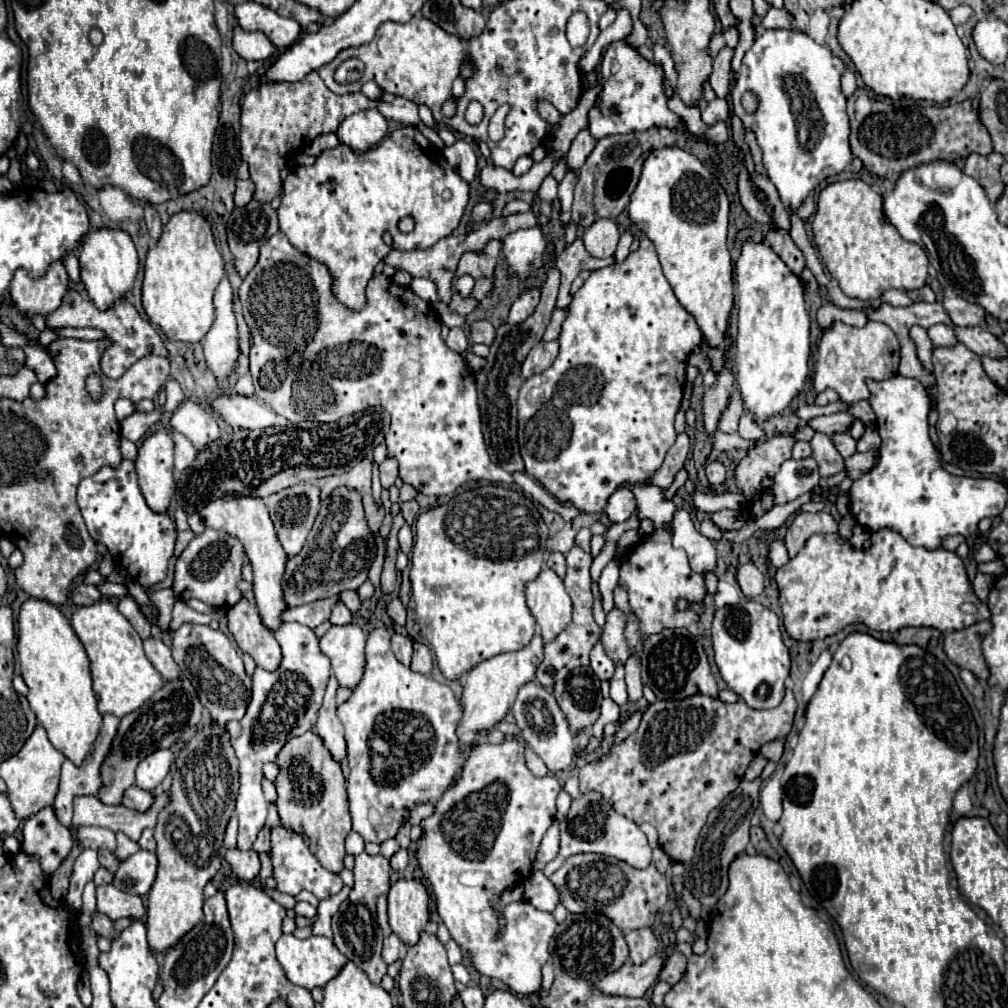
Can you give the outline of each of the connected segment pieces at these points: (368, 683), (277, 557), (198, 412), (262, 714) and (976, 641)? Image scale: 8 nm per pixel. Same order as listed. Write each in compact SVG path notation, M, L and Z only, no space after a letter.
M383 625L369 633L365 649L365 675L353 689L351 697L337 709L337 715L345 727L347 741L347 793L353 829L365 841L373 843L383 843L385 839L395 837L399 827L409 819L409 811L415 805L435 805L435 801L441 797L445 787L449 787L465 763L465 753L461 751L457 737L457 727L461 723L461 703L455 699L447 685L441 685L427 675L415 673L395 659L389 645L393 633L395 629L391 625Z
M229 491L223 497L209 501L197 515L191 515L189 525L197 535L203 533L203 529L211 527L211 529L225 531L243 543L245 553L253 565L253 585L255 585L255 599L257 599L259 615L261 615L265 627L269 627L271 631L277 629L281 625L279 615L287 609L283 603L283 593L281 593L281 575L285 571L287 559L285 559L285 551L281 551L281 545L277 543L277 535L275 535L275 529L273 529L273 523L269 519L269 511L267 511L267 505L263 503L263 499L241 497L233 491Z
M189 399L183 401L173 413L171 427L191 439L191 443L197 447L197 453L221 437L215 413L209 407L201 407Z
M283 623L275 631L275 639L277 639L277 643L281 645L281 651L283 651L281 665L275 671L265 671L263 667L255 669L255 673L253 673L253 697L251 697L251 703L247 707L245 717L241 719L243 735L233 741L235 753L239 757L239 775L241 775L241 789L239 789L237 807L235 807L235 811L239 815L239 841L237 841L239 849L251 849L253 847L257 831L261 829L261 825L267 819L267 801L265 801L263 791L261 791L261 779L263 779L261 765L265 761L275 761L277 751L285 745L285 739L289 739L289 735L303 735L305 731L315 727L317 711L321 707L321 699L323 699L323 693L325 693L325 687L327 687L327 679L331 675L329 657L321 653L319 639L313 633L313 629L309 629L307 625Z
M981 621L973 627L949 633L943 643L947 657L955 665L973 671L977 679L989 679L989 667L981 653L981 641L989 631L991 631L991 621Z

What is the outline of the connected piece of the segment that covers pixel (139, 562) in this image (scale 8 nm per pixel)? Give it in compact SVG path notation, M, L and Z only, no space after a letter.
M123 459L117 467L105 465L95 475L85 477L77 489L77 501L89 535L109 549L119 567L123 567L133 581L149 589L167 577L169 559L173 557L177 541L175 521L167 511L157 513L147 505L137 483L133 461Z

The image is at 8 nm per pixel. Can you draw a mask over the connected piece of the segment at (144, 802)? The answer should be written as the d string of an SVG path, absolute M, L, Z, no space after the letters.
M129 787L123 795L123 801L121 801L125 807L129 809L135 809L135 811L147 811L153 803L153 795L149 791L143 791L139 787Z

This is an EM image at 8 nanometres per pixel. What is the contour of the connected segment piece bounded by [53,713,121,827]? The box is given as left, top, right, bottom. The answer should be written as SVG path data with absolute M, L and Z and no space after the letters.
M105 713L103 715L103 727L99 731L99 737L91 749L91 755L85 759L81 767L75 767L71 761L65 761L61 767L61 783L59 783L59 793L55 797L55 811L57 819L69 827L71 825L71 815L73 815L73 795L95 795L101 787L101 765L109 755L109 747L117 735L121 719Z

